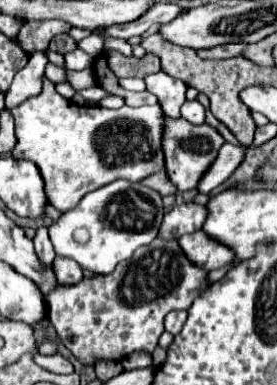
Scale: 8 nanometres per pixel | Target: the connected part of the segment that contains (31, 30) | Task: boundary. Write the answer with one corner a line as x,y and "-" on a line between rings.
27,21
19,31
19,41
27,53
45,51
57,33
69,33
71,25
65,21

